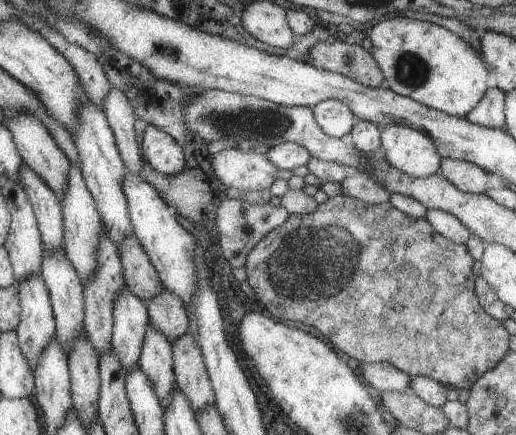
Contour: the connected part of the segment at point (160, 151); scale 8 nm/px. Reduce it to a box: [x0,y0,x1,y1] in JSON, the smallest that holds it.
[140,124,187,176]

